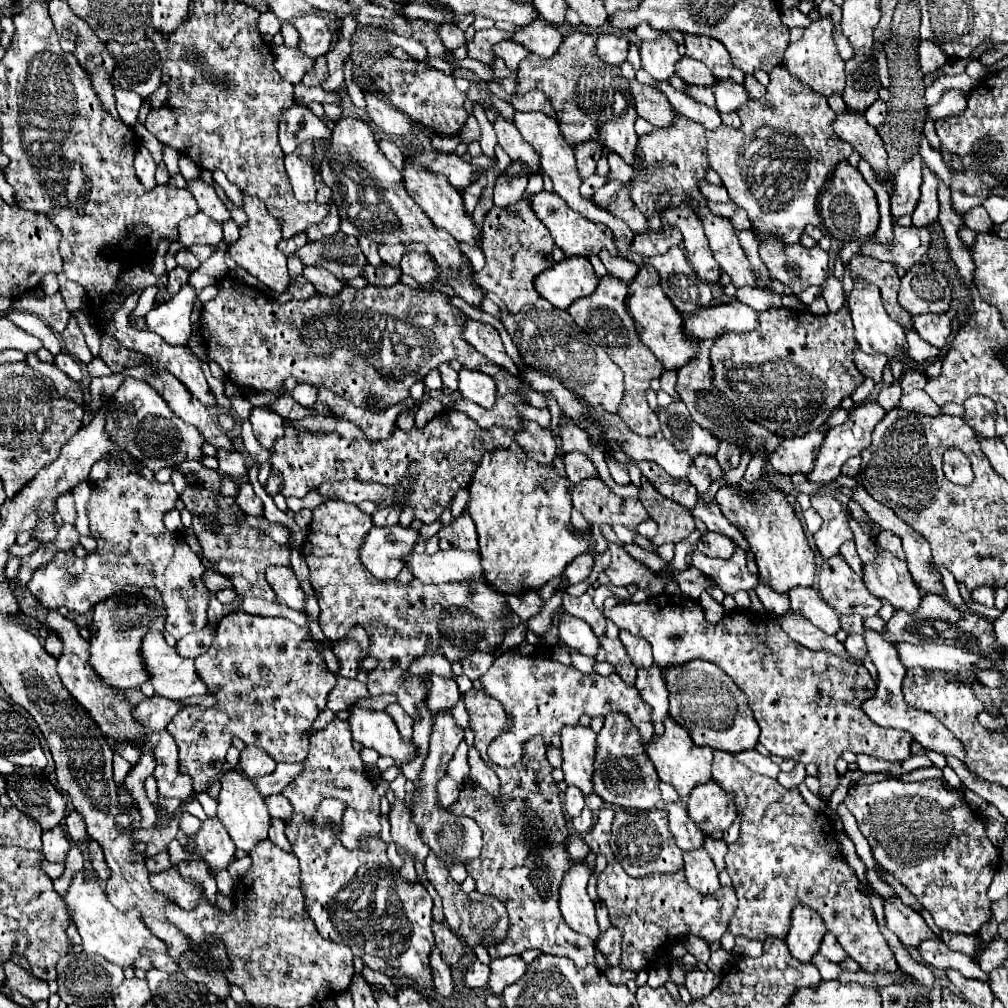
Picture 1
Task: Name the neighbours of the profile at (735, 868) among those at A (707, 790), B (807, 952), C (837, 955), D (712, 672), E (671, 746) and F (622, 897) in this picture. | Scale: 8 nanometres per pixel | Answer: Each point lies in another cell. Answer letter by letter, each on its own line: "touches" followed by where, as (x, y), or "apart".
A: touches (727, 792)
B: touches (813, 910)
C: touches (838, 942)
D: touches (724, 751)
E: touches (710, 765)
F: touches (735, 909)

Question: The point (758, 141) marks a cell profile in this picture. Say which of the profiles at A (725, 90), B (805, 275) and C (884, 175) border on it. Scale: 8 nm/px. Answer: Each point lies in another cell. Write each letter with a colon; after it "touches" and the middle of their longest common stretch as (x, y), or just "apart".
A: touches (743, 105)
B: touches (776, 239)
C: touches (838, 135)

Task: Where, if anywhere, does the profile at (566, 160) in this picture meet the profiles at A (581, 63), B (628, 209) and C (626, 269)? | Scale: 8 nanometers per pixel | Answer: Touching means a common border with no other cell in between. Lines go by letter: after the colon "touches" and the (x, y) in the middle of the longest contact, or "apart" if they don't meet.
A: touches (562, 135)
B: touches (613, 215)
C: touches (624, 256)

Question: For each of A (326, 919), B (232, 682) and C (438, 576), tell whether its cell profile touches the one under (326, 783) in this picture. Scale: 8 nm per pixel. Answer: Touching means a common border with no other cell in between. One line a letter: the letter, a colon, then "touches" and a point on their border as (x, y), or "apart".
A: touches (335, 822)
B: touches (307, 749)
C: apart

